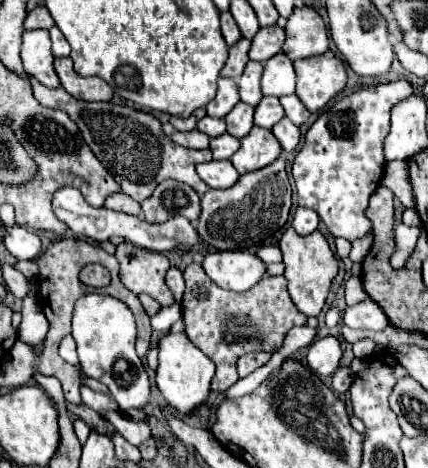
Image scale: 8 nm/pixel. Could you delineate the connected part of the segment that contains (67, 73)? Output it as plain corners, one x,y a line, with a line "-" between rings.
70,57
54,59
54,69
60,77
62,87
76,99
82,101
110,101
112,99
112,87
98,79
98,77
82,77
74,71

